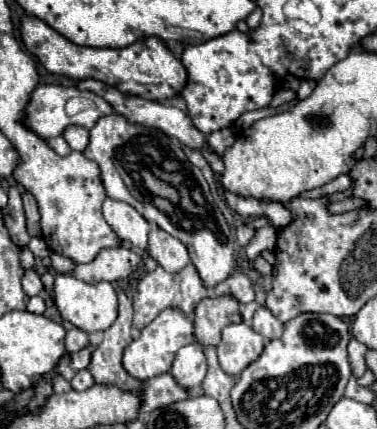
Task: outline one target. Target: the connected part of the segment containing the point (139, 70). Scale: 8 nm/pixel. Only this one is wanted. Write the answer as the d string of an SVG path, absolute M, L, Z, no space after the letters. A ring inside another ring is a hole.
M37 17L21 19L21 39L29 53L33 53L43 67L53 75L63 75L75 81L97 79L105 85L119 89L125 95L137 95L149 101L165 101L181 95L187 83L187 69L181 59L165 45L159 37L147 37L123 49L95 49L81 47L65 39L61 33L51 29L45 21Z

